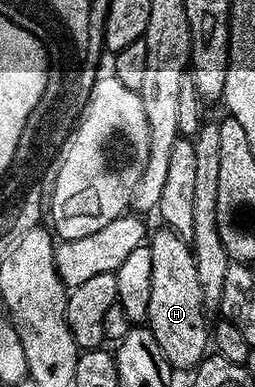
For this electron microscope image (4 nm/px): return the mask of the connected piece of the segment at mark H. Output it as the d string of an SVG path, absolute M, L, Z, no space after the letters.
M160 227L153 237L151 234L147 247L150 251L151 274L150 311L146 327L154 339L158 339L158 347L162 347L162 355L166 355L173 370L195 370L210 349L210 321L206 319L192 246L173 229Z

